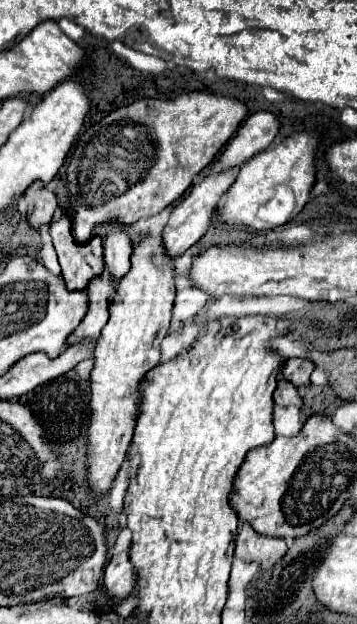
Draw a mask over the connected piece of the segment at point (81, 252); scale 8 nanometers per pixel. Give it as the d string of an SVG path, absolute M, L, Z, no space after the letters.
M61 213L61 217L49 223L49 235L53 239L53 247L63 269L63 279L69 289L85 289L89 285L89 277L95 277L105 269L103 245L99 235L87 243L77 243L71 227L69 213Z

